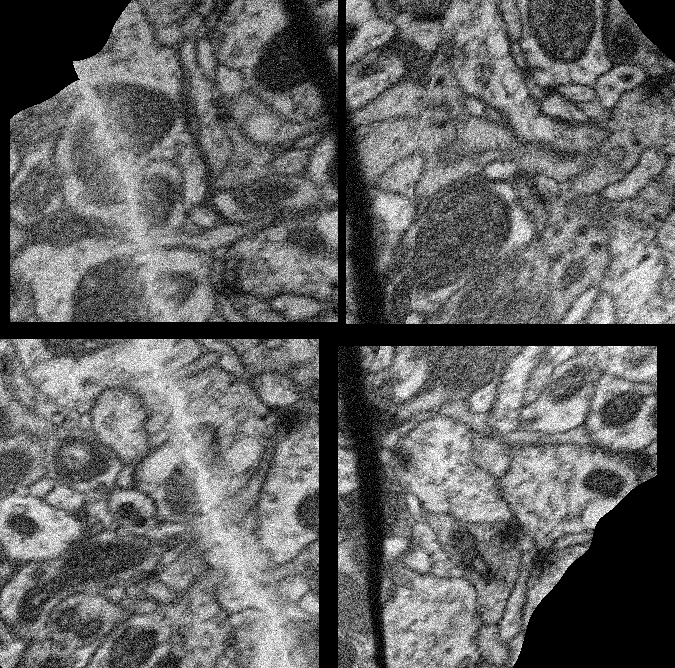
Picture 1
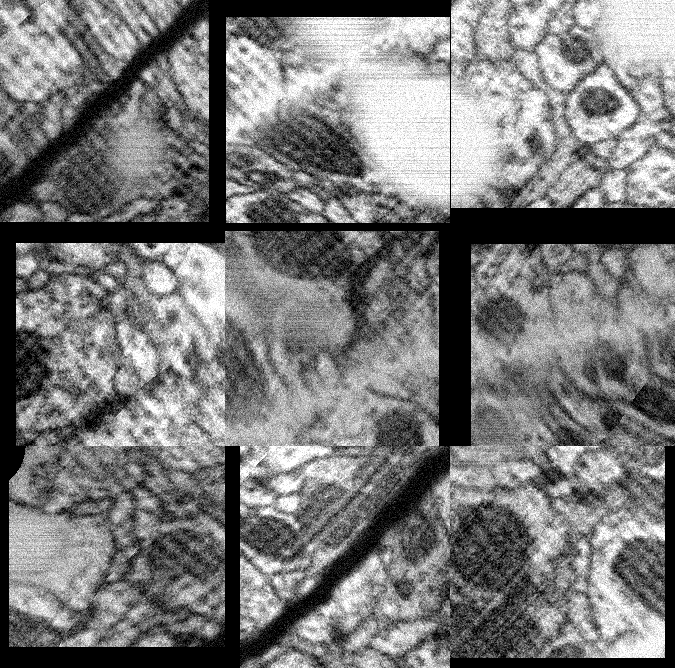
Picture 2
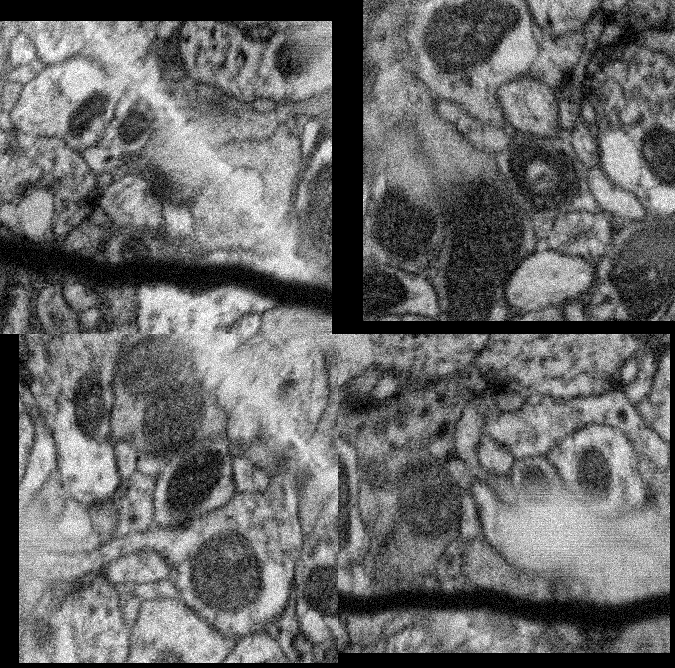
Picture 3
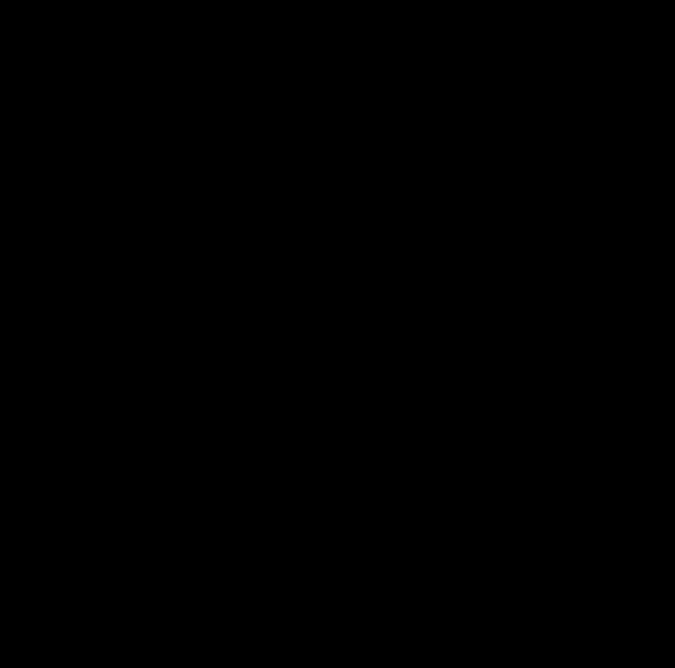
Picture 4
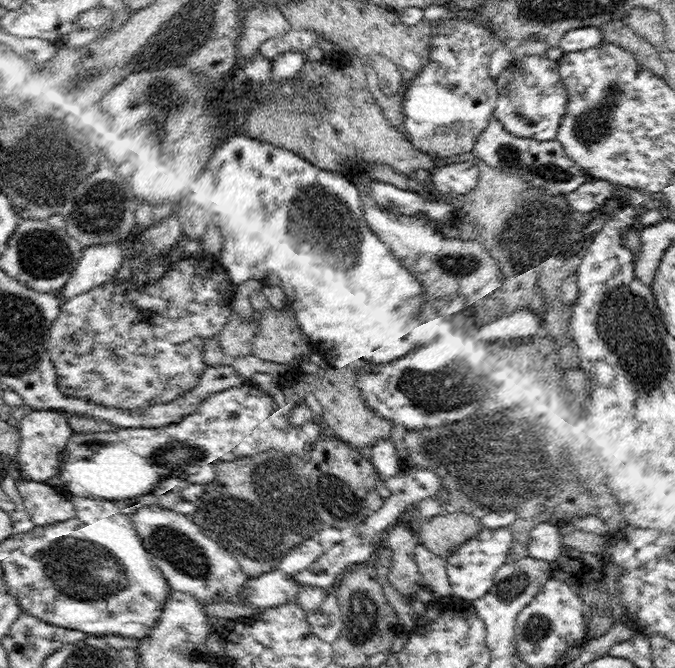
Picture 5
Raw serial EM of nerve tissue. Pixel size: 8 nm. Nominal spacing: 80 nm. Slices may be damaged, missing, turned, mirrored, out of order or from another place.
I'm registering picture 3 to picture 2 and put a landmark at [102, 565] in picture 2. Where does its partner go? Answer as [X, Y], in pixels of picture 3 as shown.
[197, 611]

